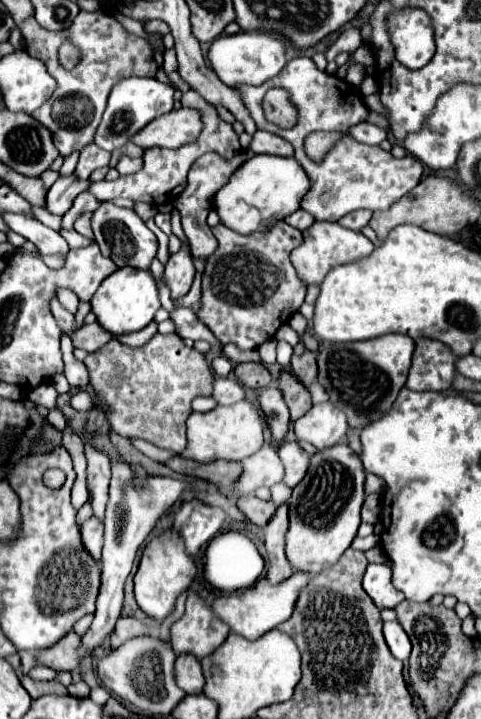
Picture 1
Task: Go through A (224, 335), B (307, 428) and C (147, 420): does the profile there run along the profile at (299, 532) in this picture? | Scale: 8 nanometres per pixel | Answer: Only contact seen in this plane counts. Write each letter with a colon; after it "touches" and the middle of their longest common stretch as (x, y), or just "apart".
A: apart
B: touches (331, 446)
C: apart

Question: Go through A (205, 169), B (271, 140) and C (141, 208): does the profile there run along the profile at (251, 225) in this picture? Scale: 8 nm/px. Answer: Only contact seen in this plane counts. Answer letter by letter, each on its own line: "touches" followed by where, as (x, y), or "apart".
A: touches (228, 179)
B: touches (275, 155)
C: apart

